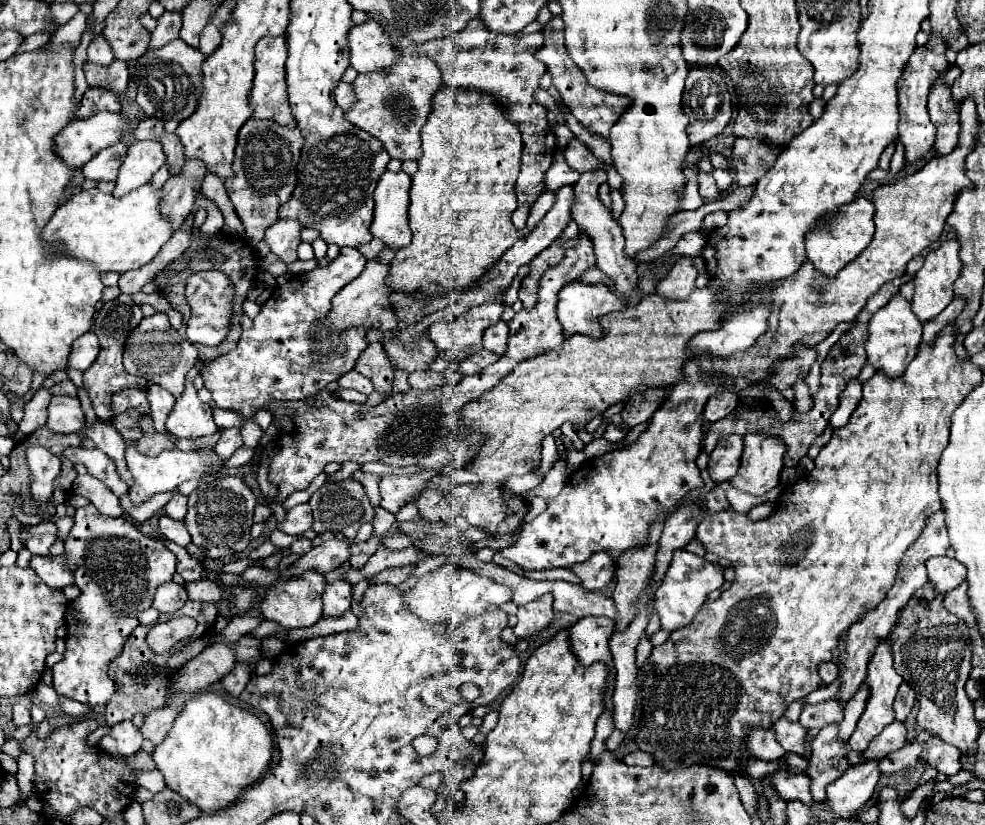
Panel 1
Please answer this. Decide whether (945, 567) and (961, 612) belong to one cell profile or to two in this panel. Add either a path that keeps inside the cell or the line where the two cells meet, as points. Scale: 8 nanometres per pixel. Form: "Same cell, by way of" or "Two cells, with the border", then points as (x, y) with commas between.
Two cells, with the border (944, 595), (948, 594), (949, 592), (952, 592), (953, 590), (955, 590), (955, 588), (958, 588), (961, 584), (963, 584), (963, 582), (966, 581)

